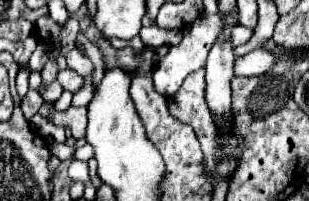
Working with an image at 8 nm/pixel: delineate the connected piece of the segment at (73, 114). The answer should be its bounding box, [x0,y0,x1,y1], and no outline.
[39,101,87,139]

